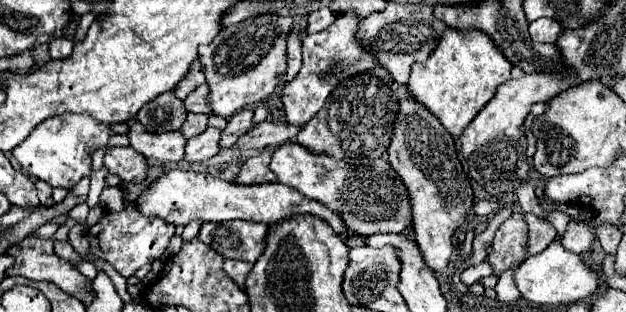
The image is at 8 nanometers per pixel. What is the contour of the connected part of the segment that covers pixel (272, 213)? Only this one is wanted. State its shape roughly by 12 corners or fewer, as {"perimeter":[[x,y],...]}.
{"perimeter":[[169,170],[133,202],[175,226],[279,222],[333,210],[281,182]]}

